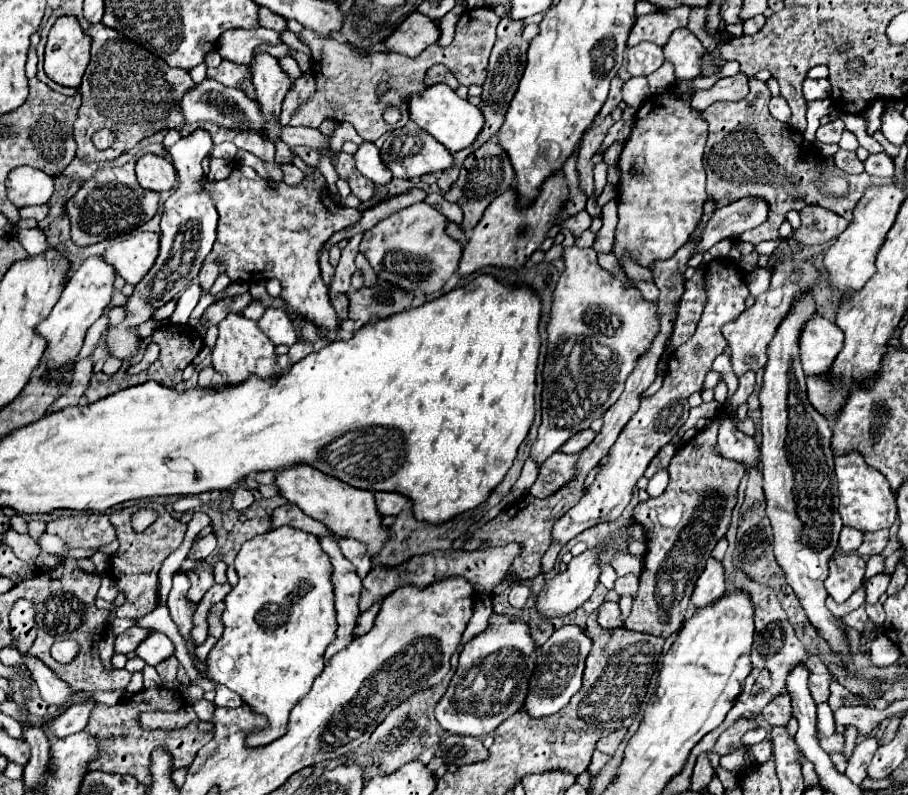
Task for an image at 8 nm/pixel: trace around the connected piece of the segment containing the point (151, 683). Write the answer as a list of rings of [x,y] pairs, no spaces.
[[[145,666],[143,678],[145,678],[145,688],[159,688],[161,686],[161,678],[155,672],[155,666]]]

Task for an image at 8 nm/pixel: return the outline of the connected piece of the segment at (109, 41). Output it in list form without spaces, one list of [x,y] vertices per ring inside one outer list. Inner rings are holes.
[[[65,2],[55,8],[47,20],[47,24],[43,26],[40,32],[41,40],[37,46],[37,54],[39,54],[39,72],[37,78],[47,84],[53,90],[61,92],[61,94],[71,94],[71,88],[67,86],[57,86],[53,80],[47,77],[43,69],[45,42],[49,34],[49,28],[53,26],[53,20],[57,20],[59,16],[65,14],[73,14],[81,20],[85,32],[93,38],[93,46],[91,46],[91,62],[85,70],[83,76],[83,84],[79,88],[79,92],[83,94],[83,104],[79,108],[77,120],[73,122],[73,136],[77,142],[77,158],[85,160],[85,162],[103,162],[103,160],[115,160],[119,158],[123,152],[129,152],[137,142],[141,142],[147,136],[153,136],[161,130],[171,130],[177,128],[181,132],[181,136],[189,136],[195,130],[205,130],[211,134],[213,144],[221,144],[221,142],[233,142],[237,144],[241,150],[247,150],[255,156],[259,156],[265,162],[275,162],[275,148],[273,144],[265,144],[265,140],[261,140],[261,136],[256,134],[253,128],[249,130],[233,130],[233,128],[223,128],[221,124],[215,122],[195,122],[195,124],[187,124],[183,120],[181,114],[181,98],[185,92],[189,92],[193,88],[193,80],[189,76],[189,72],[181,70],[181,68],[169,68],[161,58],[157,58],[155,54],[151,54],[149,50],[141,48],[139,44],[131,42],[129,38],[125,38],[123,34],[119,34],[113,28],[99,24],[89,24],[87,20],[83,20],[79,6],[67,6],[65,10]],[[97,128],[109,128],[117,134],[117,142],[105,150],[99,152],[95,150],[93,142],[91,142],[91,134]]]

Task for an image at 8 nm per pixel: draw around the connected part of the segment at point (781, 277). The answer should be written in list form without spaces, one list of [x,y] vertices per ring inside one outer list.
[[[783,260],[779,264],[775,264],[773,270],[773,278],[769,284],[769,290],[763,292],[761,296],[757,296],[755,304],[751,308],[747,308],[737,320],[727,322],[721,332],[723,338],[727,340],[729,348],[731,348],[731,362],[733,362],[733,372],[737,376],[743,376],[745,372],[753,370],[757,372],[759,368],[763,368],[767,364],[767,346],[773,340],[779,324],[783,322],[783,318],[789,314],[791,304],[795,302],[795,298],[799,294],[807,294],[813,292],[813,288],[817,286],[819,280],[819,270],[813,264],[813,260]]]

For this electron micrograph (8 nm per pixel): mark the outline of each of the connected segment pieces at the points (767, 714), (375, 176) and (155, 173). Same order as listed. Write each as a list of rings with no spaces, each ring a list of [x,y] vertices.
[[[781,692],[779,696],[775,696],[763,708],[761,714],[767,720],[767,724],[771,724],[771,726],[787,726],[789,718],[791,718],[791,704],[789,704],[789,698],[785,696],[785,692]]]
[[[365,142],[365,144],[359,146],[359,150],[355,154],[355,164],[357,164],[359,172],[365,178],[369,178],[375,186],[385,186],[385,184],[389,184],[393,180],[391,172],[381,162],[379,148],[373,142]]]
[[[145,154],[137,162],[137,182],[151,192],[167,192],[175,186],[175,168],[161,156]]]

